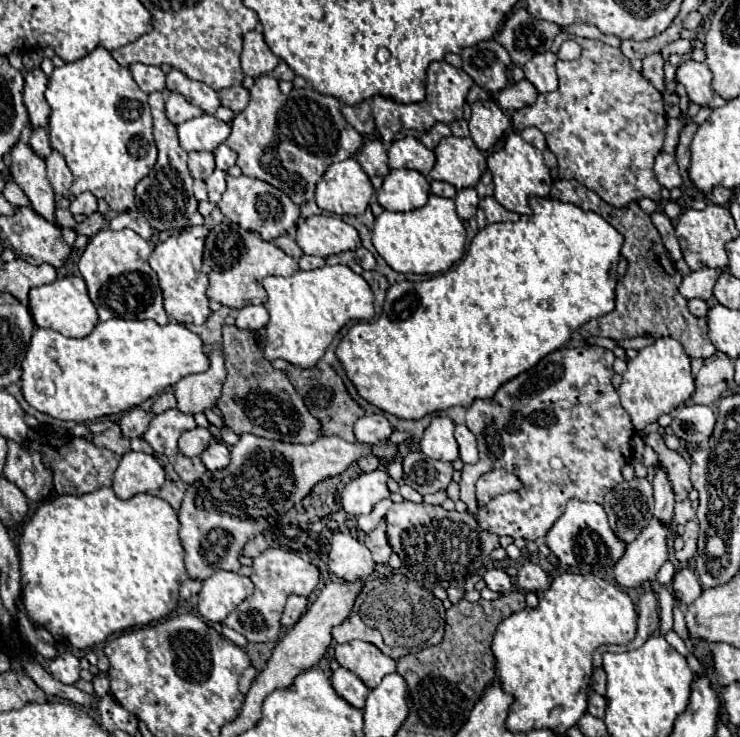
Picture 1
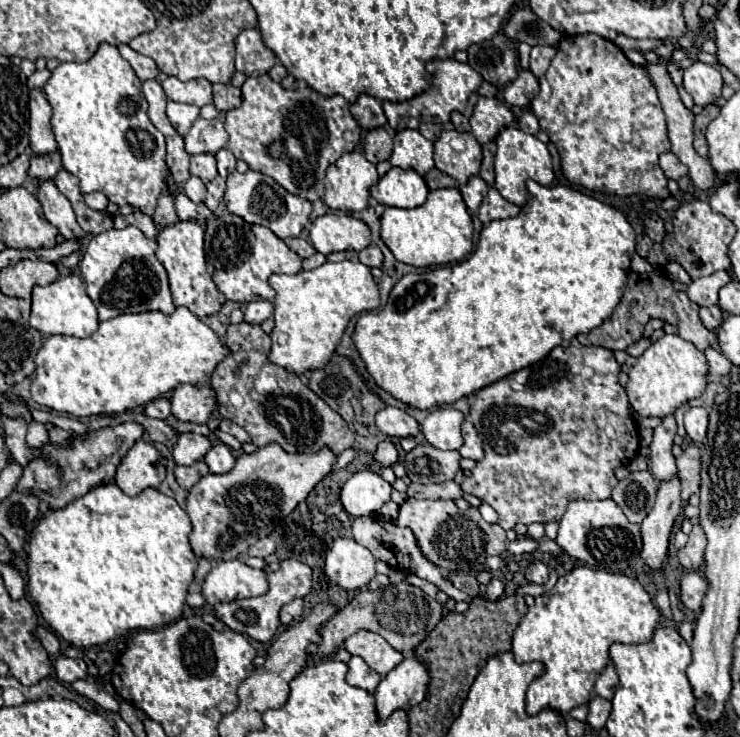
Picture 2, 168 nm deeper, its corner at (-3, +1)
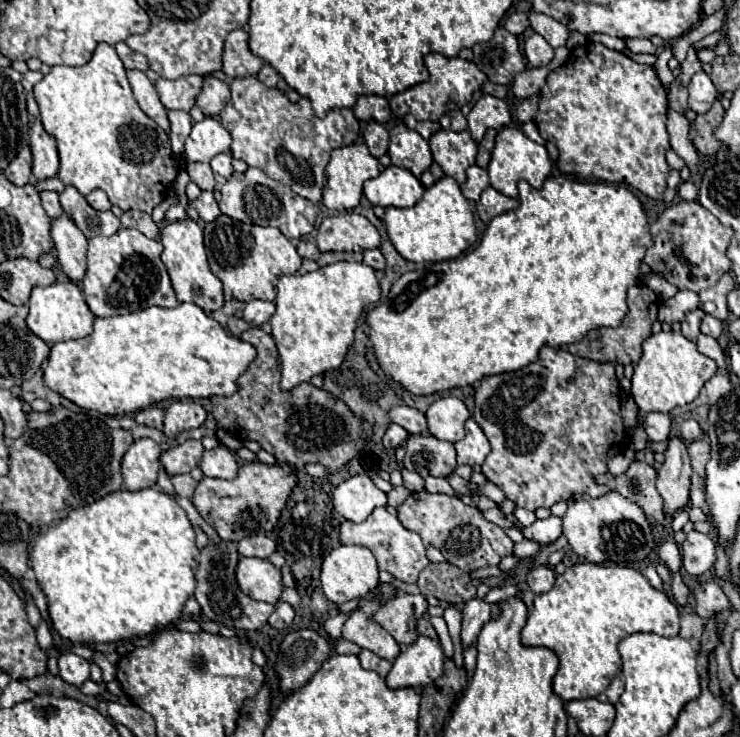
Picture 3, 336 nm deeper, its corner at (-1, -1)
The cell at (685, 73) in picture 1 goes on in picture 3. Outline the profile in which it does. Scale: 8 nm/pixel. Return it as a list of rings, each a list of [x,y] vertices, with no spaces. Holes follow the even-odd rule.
[[[697,73],[689,83],[689,109],[695,113],[707,113],[717,97],[717,89],[707,73]]]

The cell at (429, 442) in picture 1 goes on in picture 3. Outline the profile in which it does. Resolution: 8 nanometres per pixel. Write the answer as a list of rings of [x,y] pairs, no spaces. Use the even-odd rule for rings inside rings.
[[[453,395],[441,397],[427,409],[425,415],[429,421],[429,433],[437,439],[455,443],[465,437],[463,425],[469,419],[469,411],[461,399]]]

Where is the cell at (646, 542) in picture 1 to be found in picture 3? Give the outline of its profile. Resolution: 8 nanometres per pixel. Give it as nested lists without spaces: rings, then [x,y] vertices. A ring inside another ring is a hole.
[[[671,435],[667,439],[665,461],[657,473],[657,491],[665,499],[665,513],[673,515],[689,503],[689,485],[691,485],[691,459],[687,445],[681,437]]]

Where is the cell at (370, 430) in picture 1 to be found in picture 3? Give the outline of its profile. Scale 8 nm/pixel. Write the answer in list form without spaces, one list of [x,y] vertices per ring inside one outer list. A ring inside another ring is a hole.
[[[393,407],[391,413],[391,423],[397,423],[401,427],[405,427],[409,433],[427,433],[427,421],[425,421],[425,413],[421,413],[419,409],[413,407]]]

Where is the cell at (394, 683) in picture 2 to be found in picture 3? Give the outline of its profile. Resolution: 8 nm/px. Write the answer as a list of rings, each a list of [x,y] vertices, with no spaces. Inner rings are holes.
[[[419,635],[419,639],[405,647],[405,651],[401,651],[399,657],[393,661],[393,669],[389,671],[385,681],[391,689],[397,687],[421,689],[429,685],[431,679],[441,677],[443,663],[445,653],[441,641]]]

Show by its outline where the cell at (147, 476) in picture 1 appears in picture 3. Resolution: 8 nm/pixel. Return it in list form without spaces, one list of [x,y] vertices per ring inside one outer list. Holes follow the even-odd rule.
[[[153,439],[135,441],[121,463],[123,483],[129,491],[139,491],[157,483],[161,447]]]

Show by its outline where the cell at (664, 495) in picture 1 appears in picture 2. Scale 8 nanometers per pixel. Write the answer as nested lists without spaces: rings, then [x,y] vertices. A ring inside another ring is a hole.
[[[669,415],[663,419],[663,425],[655,429],[653,441],[651,441],[651,475],[655,475],[657,481],[671,481],[675,479],[675,457],[671,453],[673,437],[677,435],[677,423],[675,417]]]

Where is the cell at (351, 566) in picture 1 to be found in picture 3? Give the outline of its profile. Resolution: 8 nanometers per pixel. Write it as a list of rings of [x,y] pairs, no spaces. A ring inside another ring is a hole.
[[[339,545],[335,547],[325,559],[323,559],[323,567],[321,567],[321,589],[325,593],[325,597],[335,603],[341,605],[345,601],[351,599],[359,599],[365,597],[371,589],[375,589],[379,585],[379,571],[377,571],[377,561],[373,557],[373,553],[365,547],[357,547],[357,545]]]

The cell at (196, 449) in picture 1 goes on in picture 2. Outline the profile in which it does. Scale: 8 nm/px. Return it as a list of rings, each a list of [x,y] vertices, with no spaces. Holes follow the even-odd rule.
[[[183,433],[179,435],[177,445],[173,447],[173,459],[177,465],[193,465],[195,461],[203,459],[209,449],[211,449],[211,441],[205,435]]]

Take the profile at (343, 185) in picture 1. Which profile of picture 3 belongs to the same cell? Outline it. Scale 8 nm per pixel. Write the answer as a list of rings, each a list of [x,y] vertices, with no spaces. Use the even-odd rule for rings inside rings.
[[[353,143],[347,147],[339,147],[331,153],[331,161],[325,169],[327,183],[323,187],[323,205],[335,213],[347,213],[359,205],[363,195],[363,183],[381,173],[379,161],[369,153],[365,143]]]

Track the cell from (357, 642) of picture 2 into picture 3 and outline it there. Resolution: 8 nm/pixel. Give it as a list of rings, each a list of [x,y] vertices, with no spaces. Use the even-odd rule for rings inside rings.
[[[381,583],[379,591],[371,599],[361,599],[357,609],[345,621],[343,639],[373,651],[383,659],[393,661],[401,653],[401,647],[387,629],[383,629],[373,621],[373,613],[377,613],[377,609],[381,609],[395,595],[397,595],[397,589],[391,583]]]

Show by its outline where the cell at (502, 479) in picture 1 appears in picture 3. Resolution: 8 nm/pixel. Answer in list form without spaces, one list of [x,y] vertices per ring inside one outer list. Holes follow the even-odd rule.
[[[419,491],[411,493],[405,503],[397,509],[399,511],[399,521],[419,533],[419,537],[427,543],[437,547],[443,557],[457,565],[461,571],[475,571],[481,567],[493,567],[501,561],[501,557],[513,553],[513,541],[507,537],[507,533],[487,521],[481,511],[473,505],[465,505],[457,497],[449,497],[443,493],[429,493],[429,491]]]

